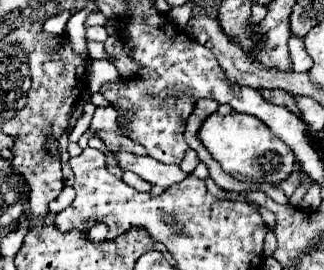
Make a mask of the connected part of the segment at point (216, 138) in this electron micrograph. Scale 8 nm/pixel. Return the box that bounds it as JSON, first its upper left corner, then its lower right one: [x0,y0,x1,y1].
[198,113,294,183]

